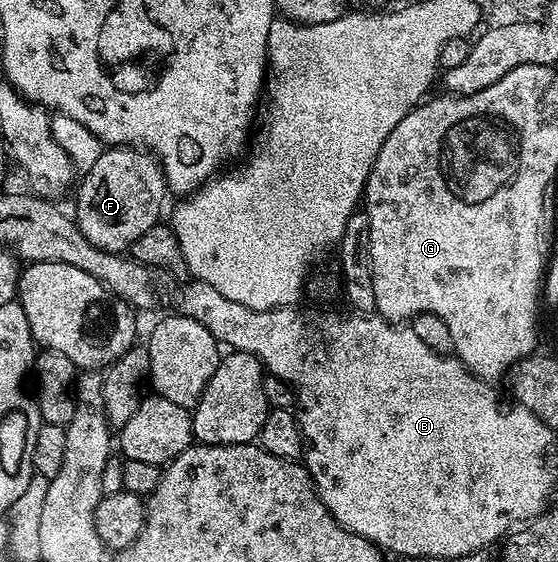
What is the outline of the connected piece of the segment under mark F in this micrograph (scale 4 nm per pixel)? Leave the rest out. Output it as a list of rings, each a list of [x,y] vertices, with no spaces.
[[[115,146],[102,149],[99,160],[91,164],[89,170],[80,175],[77,190],[77,214],[75,221],[83,236],[95,244],[95,248],[106,250],[112,254],[128,251],[147,228],[158,225],[162,221],[161,209],[165,206],[165,173],[161,171],[161,163],[157,161],[152,153],[141,148],[132,146]]]

